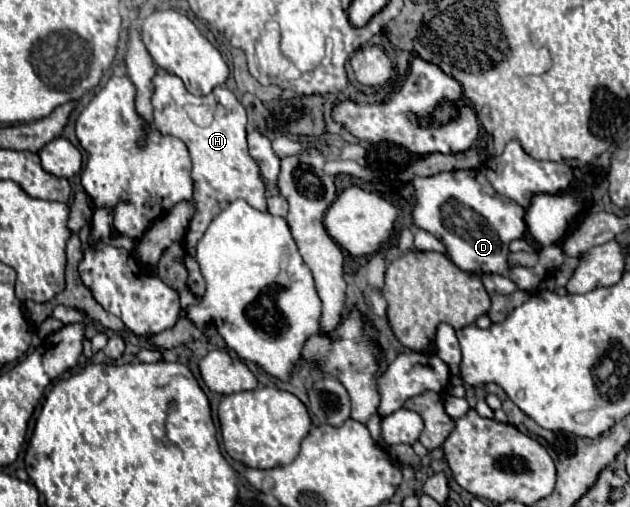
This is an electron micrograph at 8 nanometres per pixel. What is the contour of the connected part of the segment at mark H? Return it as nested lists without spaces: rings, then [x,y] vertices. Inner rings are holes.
[[[158,72],[154,78],[154,128],[162,134],[170,134],[174,138],[180,138],[192,156],[192,180],[194,180],[194,196],[190,198],[190,204],[194,206],[194,214],[188,222],[186,236],[182,242],[186,250],[184,264],[188,268],[188,288],[194,296],[202,296],[206,290],[204,278],[200,274],[198,262],[194,258],[196,244],[204,236],[208,224],[234,200],[242,198],[252,208],[266,212],[266,186],[260,176],[258,164],[248,154],[246,146],[246,110],[238,102],[238,98],[228,88],[216,88],[210,96],[192,96],[180,78],[168,72]],[[196,108],[208,108],[208,118],[194,118],[192,110]]]

